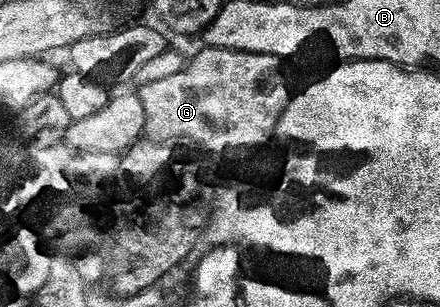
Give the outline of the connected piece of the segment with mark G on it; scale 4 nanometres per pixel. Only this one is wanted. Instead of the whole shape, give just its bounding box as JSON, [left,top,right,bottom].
[138,45,291,154]

